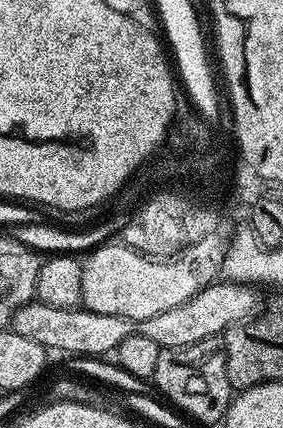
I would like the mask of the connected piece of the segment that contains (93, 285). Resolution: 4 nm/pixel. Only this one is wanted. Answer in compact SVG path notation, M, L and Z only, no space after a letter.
M205 234L198 248L186 256L186 264L169 266L147 264L138 259L136 250L125 252L122 248L107 248L103 252L91 251L82 264L82 304L87 312L116 314L132 321L164 314L164 310L188 302L207 284L215 283L222 271L226 246L225 239Z

